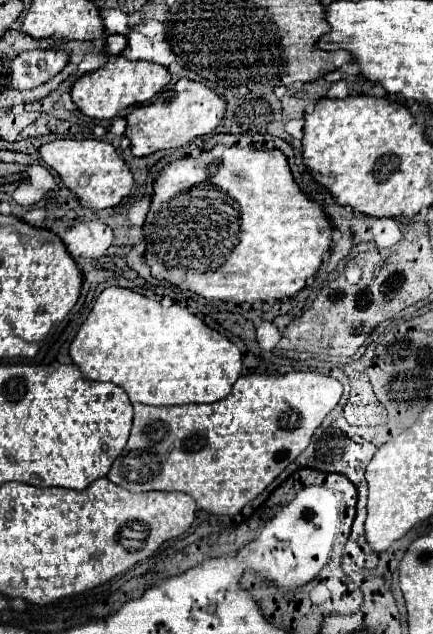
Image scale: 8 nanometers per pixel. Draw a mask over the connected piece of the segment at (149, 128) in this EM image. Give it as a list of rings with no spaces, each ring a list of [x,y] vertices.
[[[179,79],[173,85],[173,91],[159,93],[159,97],[153,103],[135,107],[127,115],[125,135],[131,141],[131,153],[135,157],[147,157],[155,151],[183,147],[185,143],[193,141],[195,137],[209,135],[223,119],[225,107],[227,107],[227,103],[215,91],[205,87],[203,83]]]

